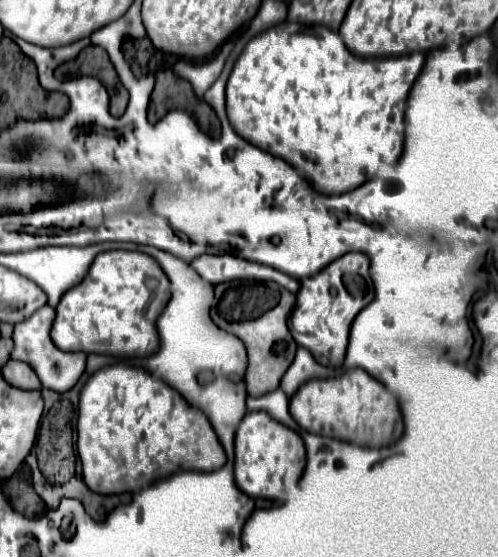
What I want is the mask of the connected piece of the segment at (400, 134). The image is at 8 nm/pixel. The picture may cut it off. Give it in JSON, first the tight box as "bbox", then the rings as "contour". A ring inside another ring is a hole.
{"bbox":[226,23,424,195],"contour":[[[280,23],[274,25],[272,29],[256,35],[242,51],[242,55],[238,57],[232,75],[228,79],[228,93],[226,93],[226,111],[228,111],[228,119],[230,125],[234,127],[234,131],[238,135],[242,135],[246,141],[250,141],[252,145],[264,149],[266,153],[284,159],[288,165],[294,165],[294,169],[298,169],[306,181],[310,181],[310,185],[314,185],[314,189],[318,189],[318,193],[326,193],[326,195],[340,195],[346,191],[356,189],[358,185],[370,181],[372,177],[376,177],[378,169],[382,163],[394,165],[402,153],[402,141],[404,141],[404,107],[406,107],[406,97],[408,91],[412,87],[412,83],[416,81],[420,69],[424,65],[424,55],[422,53],[412,53],[412,55],[402,55],[402,57],[378,57],[378,59],[362,59],[352,55],[346,45],[342,43],[342,37],[336,31],[330,31],[326,27],[308,27],[308,25],[298,25],[298,23]]]}

